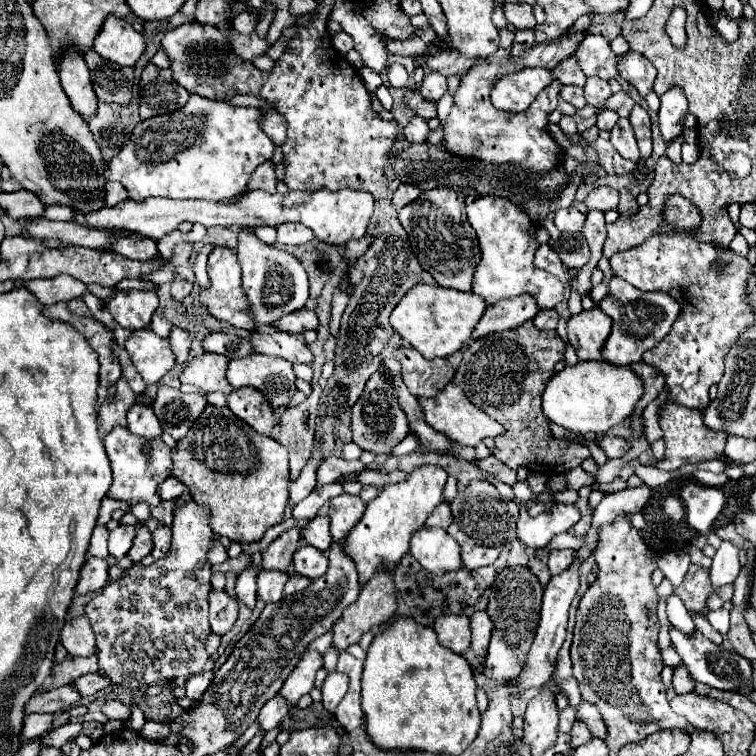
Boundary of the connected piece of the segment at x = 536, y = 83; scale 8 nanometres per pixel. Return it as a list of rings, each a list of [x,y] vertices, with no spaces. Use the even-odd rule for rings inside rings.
[[[522,68],[514,74],[506,74],[494,86],[490,98],[498,110],[504,112],[524,112],[540,90],[544,90],[554,80],[552,70],[542,68]]]

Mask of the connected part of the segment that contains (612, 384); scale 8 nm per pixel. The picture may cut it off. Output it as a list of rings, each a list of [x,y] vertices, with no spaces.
[[[600,360],[576,362],[574,366],[566,366],[548,380],[542,392],[542,412],[550,422],[568,430],[580,434],[600,434],[632,414],[632,408],[640,400],[642,390],[642,380],[630,368],[610,366]]]

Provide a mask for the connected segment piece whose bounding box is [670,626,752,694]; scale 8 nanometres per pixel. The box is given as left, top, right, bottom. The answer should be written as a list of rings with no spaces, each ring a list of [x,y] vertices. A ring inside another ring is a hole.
[[[670,626],[670,638],[672,638],[672,646],[674,650],[680,654],[682,664],[688,668],[688,672],[692,674],[692,678],[696,682],[704,682],[710,684],[714,688],[722,688],[722,690],[734,690],[740,694],[746,694],[752,686],[750,686],[750,674],[752,674],[752,666],[746,658],[742,658],[736,652],[728,652],[724,646],[714,644],[712,640],[708,640],[700,630],[696,630],[694,634],[684,634],[678,628]]]

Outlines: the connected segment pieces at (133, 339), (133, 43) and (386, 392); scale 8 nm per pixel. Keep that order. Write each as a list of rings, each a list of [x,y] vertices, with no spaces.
[[[148,328],[134,330],[126,340],[126,350],[132,356],[146,356],[146,358],[132,358],[134,366],[138,368],[142,380],[146,384],[156,384],[168,370],[176,366],[174,352],[170,350],[170,342],[160,338]]]
[[[114,14],[106,16],[102,30],[94,38],[94,50],[120,66],[134,66],[140,54],[144,52],[144,38],[132,24]]]
[[[378,370],[376,374],[370,376],[360,400],[352,408],[354,442],[362,450],[390,452],[400,440],[406,438],[408,430],[410,428],[408,428],[408,422],[406,422],[406,414],[404,414],[404,410],[398,402],[398,396],[394,394],[394,386],[390,386],[390,382],[386,382],[386,374],[382,374],[382,370]]]

